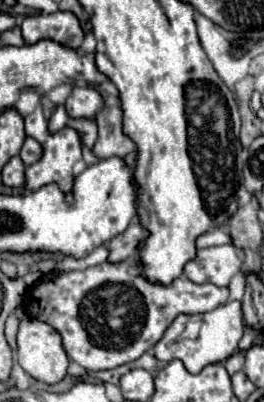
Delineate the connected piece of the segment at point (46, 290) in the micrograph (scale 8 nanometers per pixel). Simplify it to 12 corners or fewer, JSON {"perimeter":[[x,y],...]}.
{"perimeter":[[126,262],[44,276],[30,316],[94,372],[140,358],[228,288]]}

